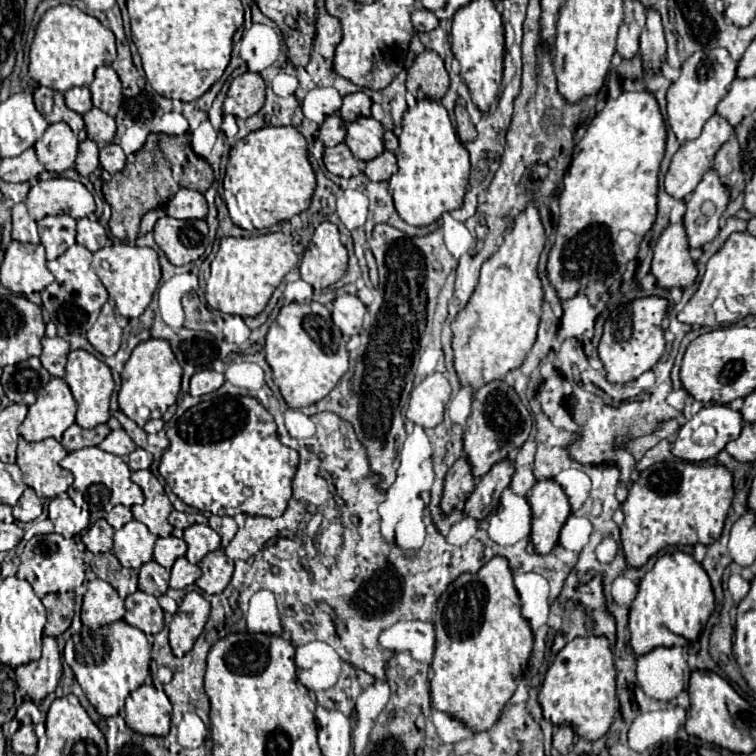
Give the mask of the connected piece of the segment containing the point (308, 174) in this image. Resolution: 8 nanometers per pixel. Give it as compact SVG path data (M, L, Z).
M264 126L248 134L230 150L222 188L232 222L250 232L270 228L308 210L316 176L308 162L306 138L294 126Z

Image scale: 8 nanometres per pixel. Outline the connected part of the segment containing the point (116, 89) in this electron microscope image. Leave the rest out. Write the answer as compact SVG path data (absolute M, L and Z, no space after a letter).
M100 66L96 70L96 78L90 84L90 92L96 108L110 116L116 116L122 102L122 86L118 74L110 66Z

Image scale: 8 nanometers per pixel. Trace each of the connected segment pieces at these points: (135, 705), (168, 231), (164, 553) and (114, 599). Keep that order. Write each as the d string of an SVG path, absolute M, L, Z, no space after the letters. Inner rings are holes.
M148 684L130 692L126 698L126 724L140 734L166 736L170 730L172 704L168 696Z
M164 216L154 226L154 240L170 264L184 266L198 260L208 246L206 220L176 220Z
M176 536L158 538L154 544L154 560L166 570L170 570L174 560L184 554L186 554L186 542L182 538L176 538Z
M94 578L86 584L81 608L81 621L86 628L96 630L108 626L116 620L122 620L124 614L124 600L108 582Z

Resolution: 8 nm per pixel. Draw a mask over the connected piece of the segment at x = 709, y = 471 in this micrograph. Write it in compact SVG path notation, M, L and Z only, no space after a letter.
M684 460L660 462L640 472L640 478L628 492L624 510L622 548L626 562L640 568L650 556L666 546L694 546L698 542L710 546L724 530L724 520L732 504L732 472L722 466L702 466Z

